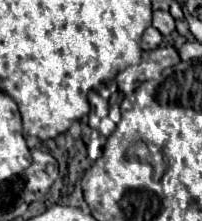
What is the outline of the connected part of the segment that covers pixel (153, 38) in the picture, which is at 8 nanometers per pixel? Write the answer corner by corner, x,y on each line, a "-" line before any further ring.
147,27
145,33
143,33
143,39
141,39
141,47
143,49
155,49
161,43
161,39
163,37
155,27

